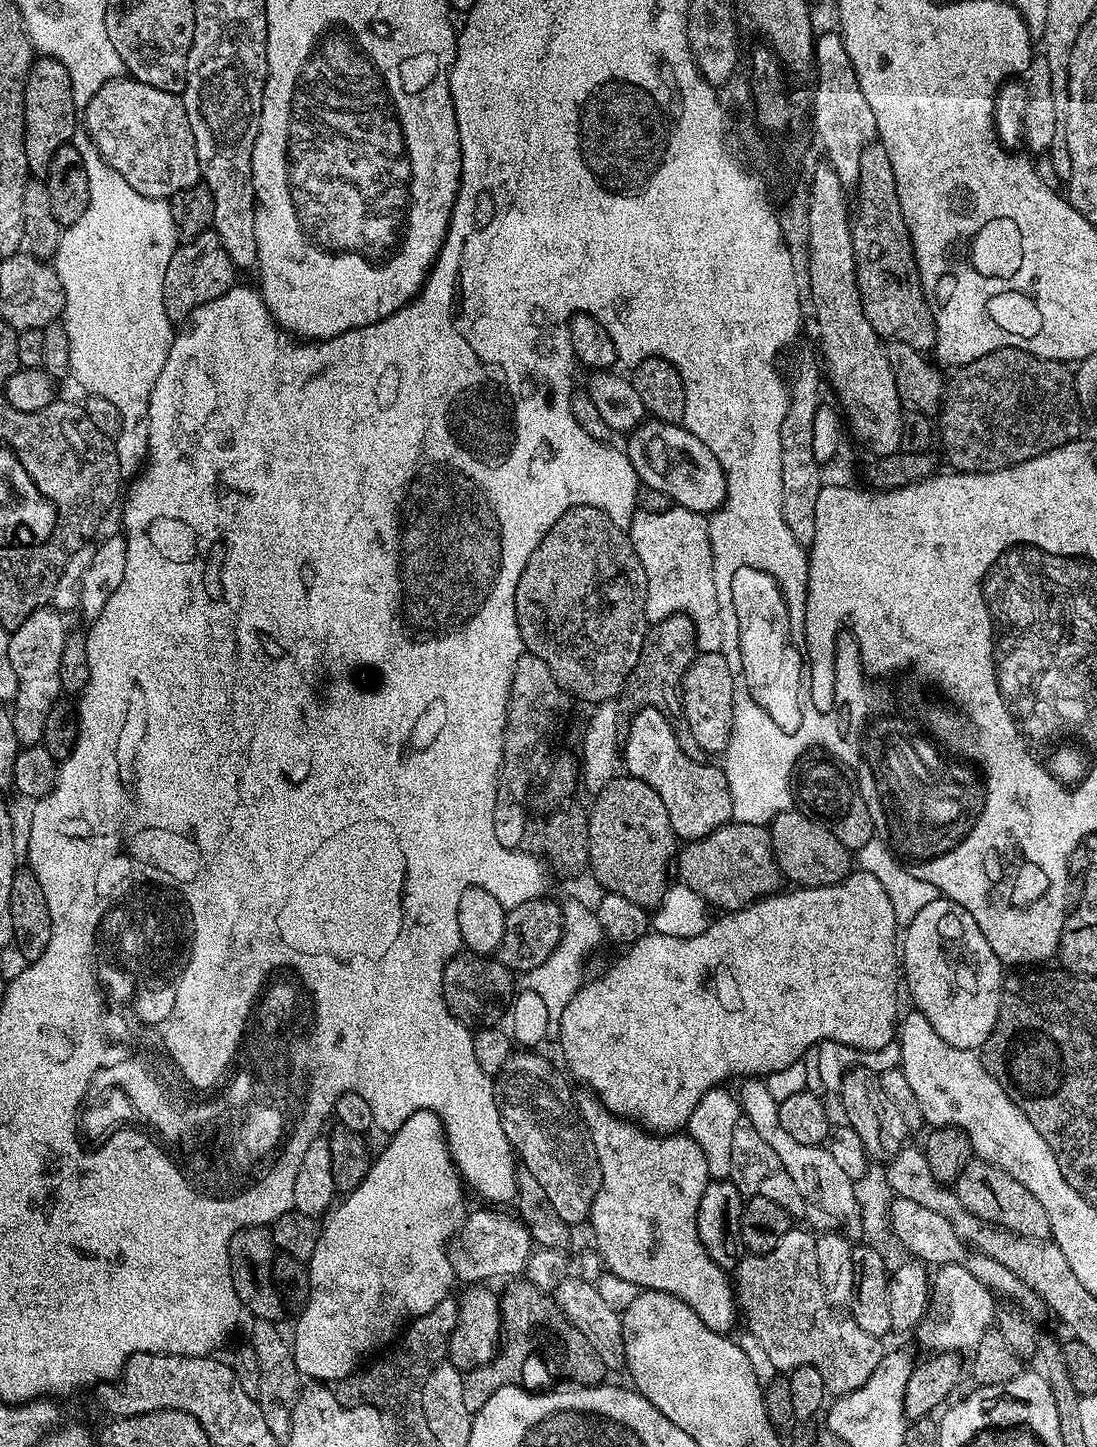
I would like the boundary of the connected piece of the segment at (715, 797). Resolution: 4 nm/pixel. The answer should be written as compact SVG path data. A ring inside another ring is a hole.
M644 706L640 713L637 711L631 717L632 725L627 725L626 735L622 740L622 764L627 775L646 782L662 798L662 806L666 806L666 814L670 814L670 826L674 830L677 841L691 842L701 840L709 836L714 830L718 830L723 824L732 820L732 799L730 798L730 786L724 777L723 767L712 764L703 764L700 760L691 760L684 753L676 732L672 729L669 717L659 708Z

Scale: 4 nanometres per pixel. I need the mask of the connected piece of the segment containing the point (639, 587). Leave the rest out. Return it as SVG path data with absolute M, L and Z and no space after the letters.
M578 504L570 510L566 510L566 514L562 514L562 518L558 518L558 522L554 522L554 526L550 526L548 533L541 537L533 547L530 558L524 561L524 573L522 578L518 578L518 590L514 594L514 606L526 651L542 658L542 662L546 662L546 666L550 666L550 674L554 674L554 678L569 697L578 696L585 700L588 706L595 706L604 703L605 700L616 700L625 691L624 683L630 680L636 671L636 663L642 654L644 638L648 635L650 627L646 618L647 597L646 572L631 540L628 538L627 531L618 527L614 522L610 522L610 518L602 510L598 510L594 506Z

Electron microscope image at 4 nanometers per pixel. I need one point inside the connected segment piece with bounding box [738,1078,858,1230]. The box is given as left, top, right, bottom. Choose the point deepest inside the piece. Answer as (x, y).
(829, 1193)

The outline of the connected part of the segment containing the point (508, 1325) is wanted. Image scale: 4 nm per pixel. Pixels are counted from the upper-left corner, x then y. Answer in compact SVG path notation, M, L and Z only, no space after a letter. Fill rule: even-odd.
M516 1278L500 1296L500 1323L503 1328L502 1351L478 1370L480 1382L472 1377L465 1381L466 1393L462 1402L474 1412L485 1404L490 1394L507 1384L516 1384L524 1368L524 1352L526 1340L540 1356L552 1359L552 1372L556 1376L565 1376L565 1381L576 1386L602 1384L606 1380L606 1369L597 1351L587 1342L585 1335L567 1320L566 1314L545 1289L534 1286L527 1278ZM510 1332L516 1332L512 1334Z

